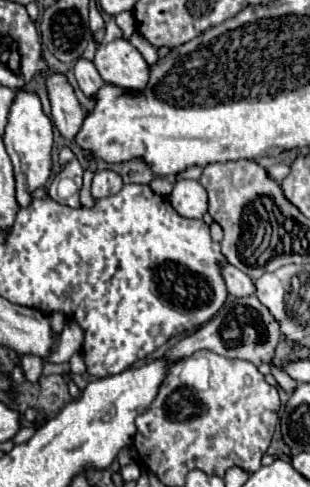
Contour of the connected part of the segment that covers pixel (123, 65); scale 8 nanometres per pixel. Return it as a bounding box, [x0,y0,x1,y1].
[94,38,148,90]

